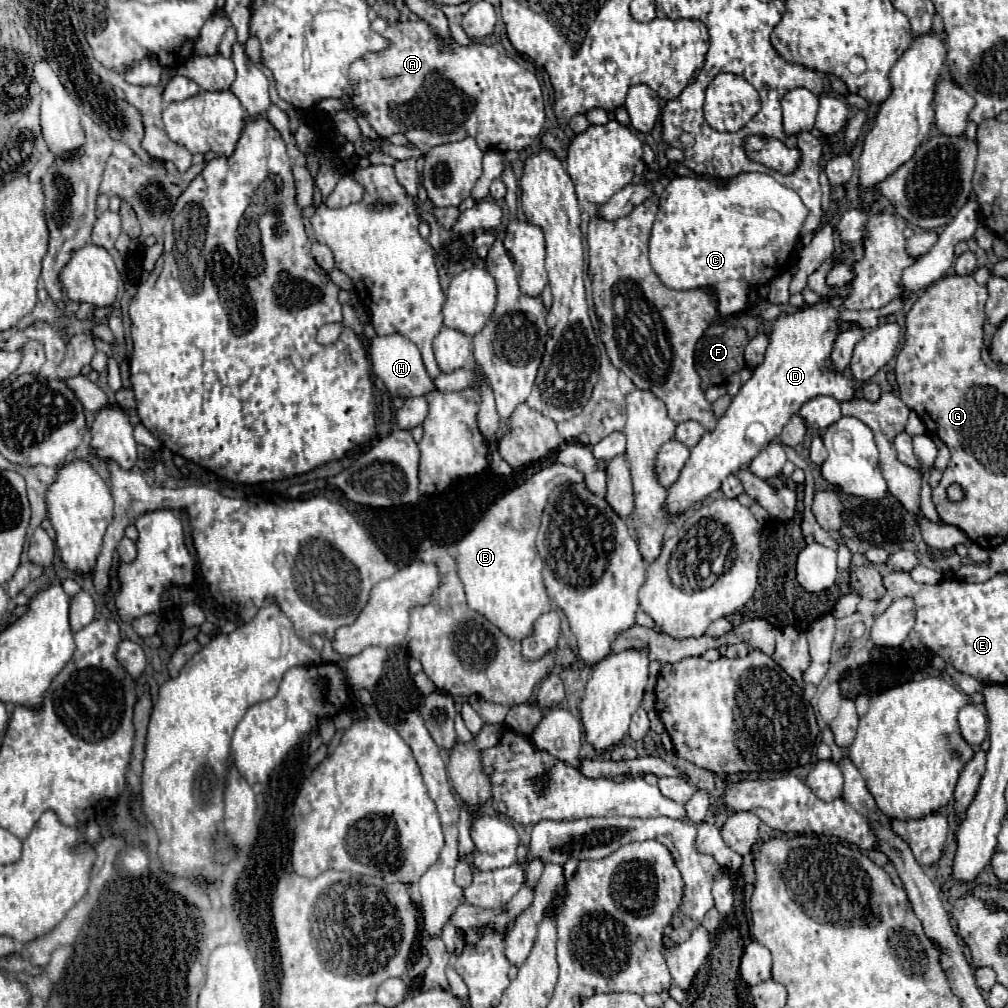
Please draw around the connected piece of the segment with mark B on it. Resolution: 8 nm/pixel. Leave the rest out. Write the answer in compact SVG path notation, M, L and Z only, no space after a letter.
M566 465L540 469L526 483L498 499L476 527L458 543L456 569L464 583L468 605L516 641L528 637L536 617L554 607L542 581L544 563L536 551L536 533L552 489L564 481L584 485L584 473Z

